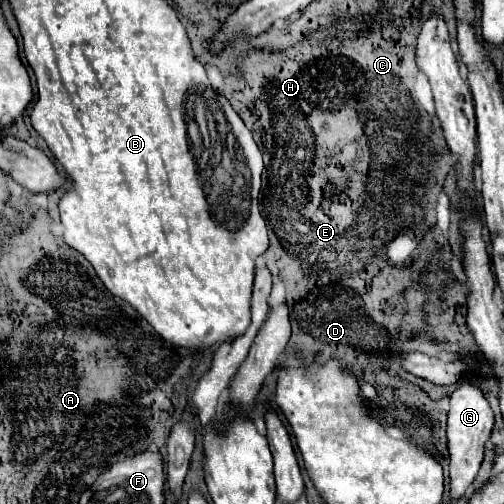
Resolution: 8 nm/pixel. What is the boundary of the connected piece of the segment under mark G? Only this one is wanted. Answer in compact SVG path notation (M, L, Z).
M461 383L449 401L449 421L447 421L447 443L449 443L449 497L459 501L475 481L479 465L483 461L483 449L493 429L493 411L483 397L481 389L473 383Z

